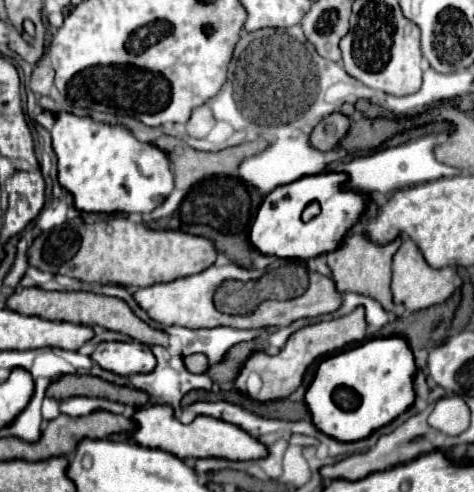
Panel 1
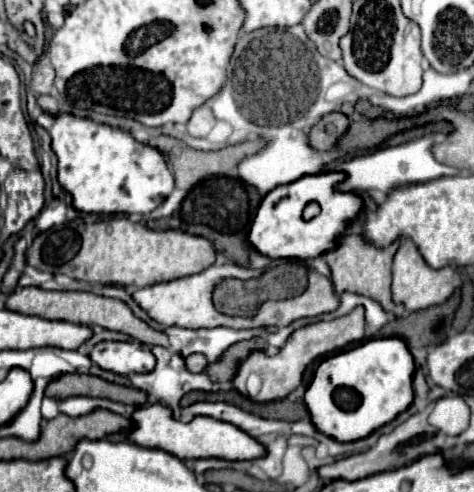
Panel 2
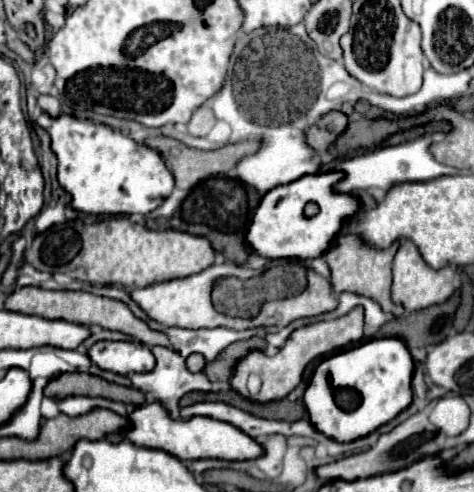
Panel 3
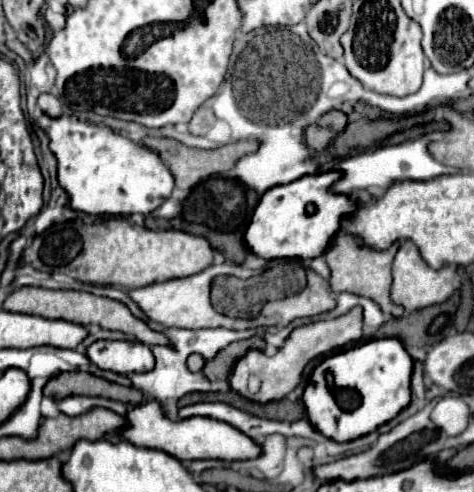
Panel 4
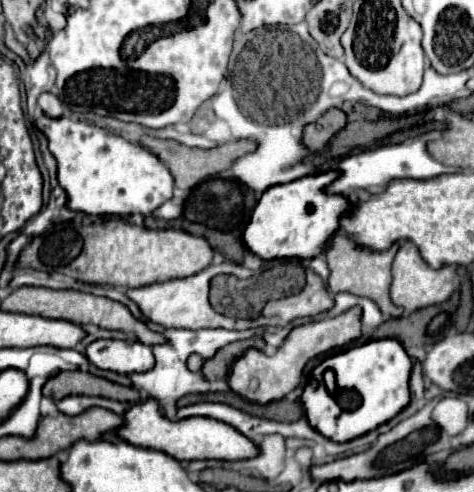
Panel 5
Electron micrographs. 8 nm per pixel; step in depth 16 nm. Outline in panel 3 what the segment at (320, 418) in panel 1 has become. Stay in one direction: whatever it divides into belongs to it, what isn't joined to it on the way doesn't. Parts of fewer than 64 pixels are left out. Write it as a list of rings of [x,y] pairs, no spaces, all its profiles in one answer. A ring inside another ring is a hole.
[[[378,338],[326,358],[314,372],[304,394],[310,422],[336,442],[368,436],[396,418],[412,402],[414,360],[400,338]]]

